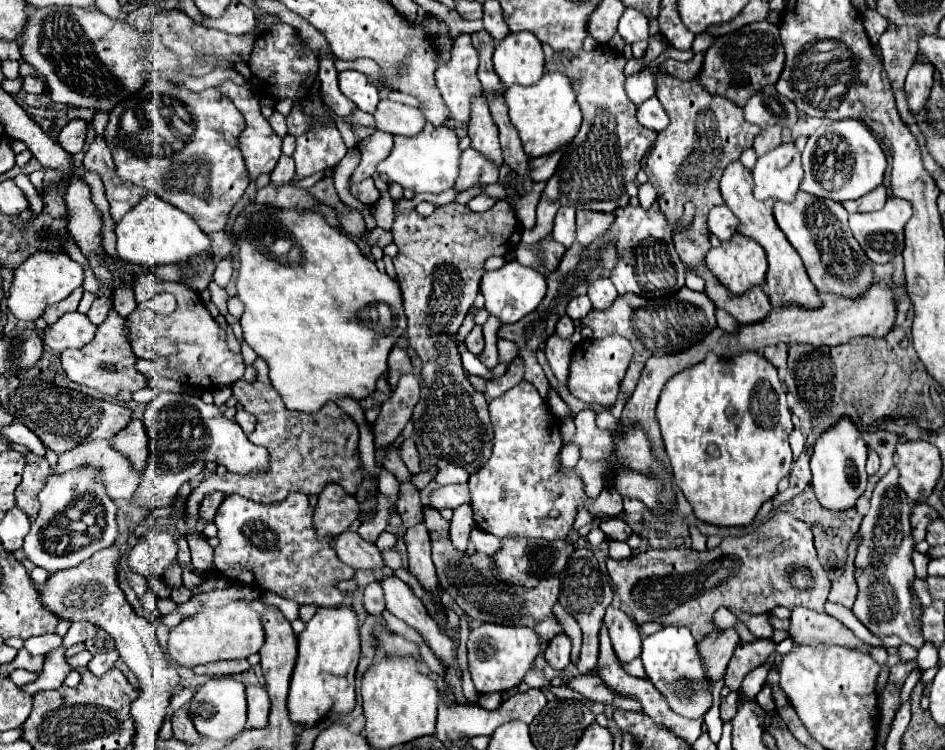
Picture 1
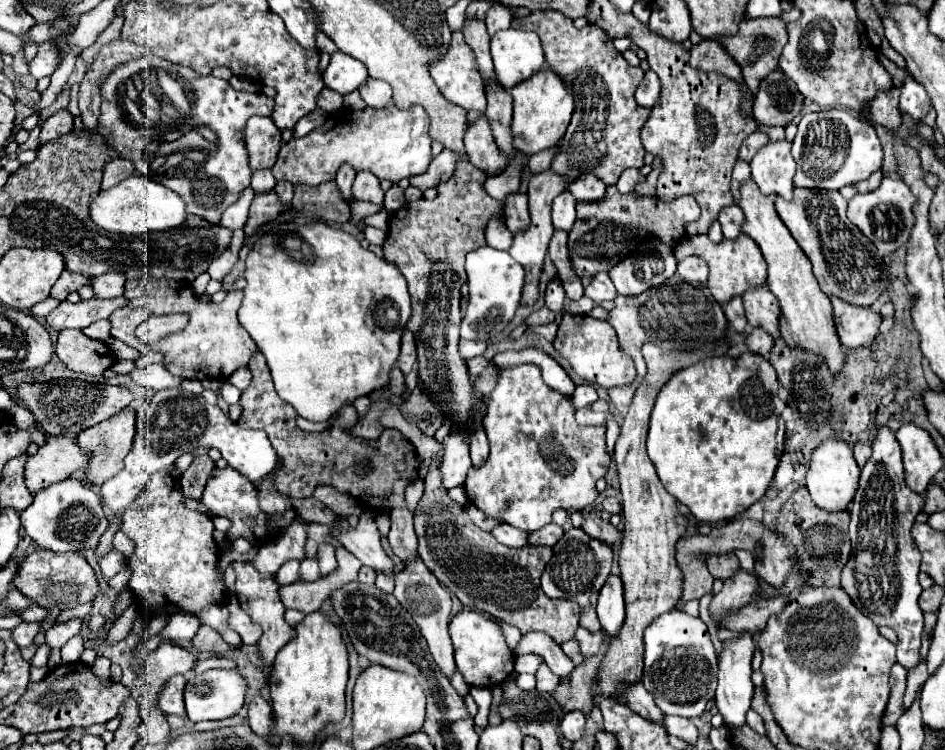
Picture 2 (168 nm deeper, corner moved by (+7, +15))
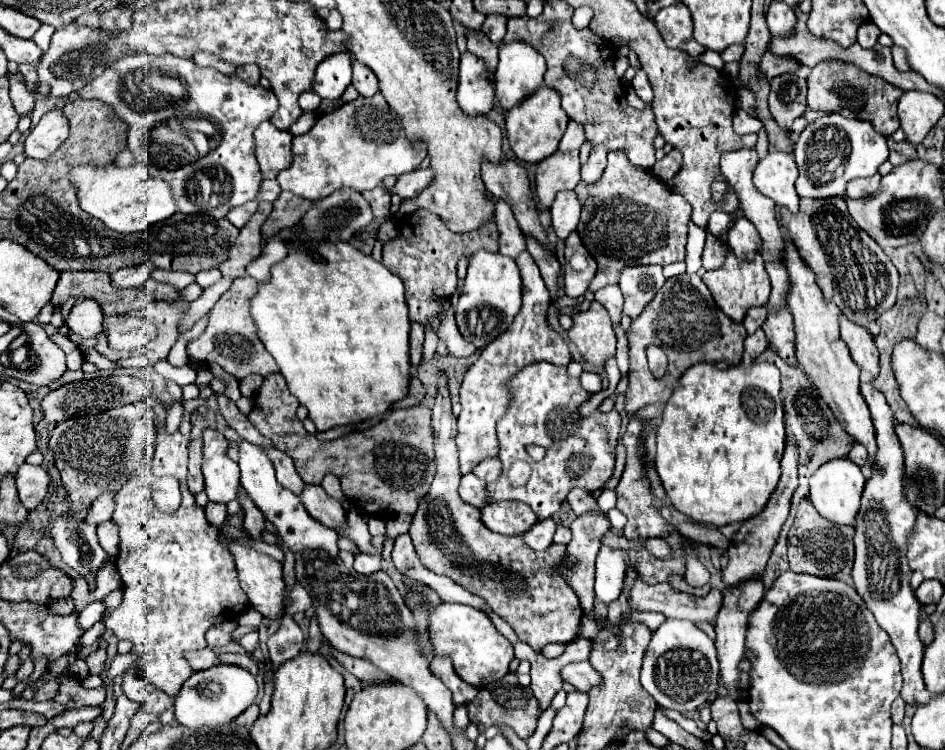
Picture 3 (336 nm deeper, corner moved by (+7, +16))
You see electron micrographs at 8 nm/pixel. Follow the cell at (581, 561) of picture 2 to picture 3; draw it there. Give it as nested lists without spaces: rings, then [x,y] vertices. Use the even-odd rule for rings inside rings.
[[[599,512],[597,516],[593,514],[585,514],[585,516],[579,516],[571,522],[571,532],[573,532],[573,538],[571,542],[567,544],[567,552],[561,560],[561,564],[557,564],[557,572],[561,572],[561,576],[565,576],[565,582],[577,592],[577,598],[581,602],[581,608],[585,614],[589,614],[593,610],[593,604],[595,604],[595,592],[593,592],[593,576],[595,576],[595,558],[597,558],[597,552],[601,548],[601,536],[605,532],[609,532],[611,524],[609,520],[605,518],[603,512]]]

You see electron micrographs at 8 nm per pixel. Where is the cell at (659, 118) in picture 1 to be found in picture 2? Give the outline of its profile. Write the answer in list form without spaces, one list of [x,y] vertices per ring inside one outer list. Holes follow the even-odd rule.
[[[649,69],[643,77],[643,81],[639,83],[637,91],[635,91],[635,99],[641,107],[653,107],[659,99],[659,91],[661,91],[661,85],[659,85],[659,77]]]

